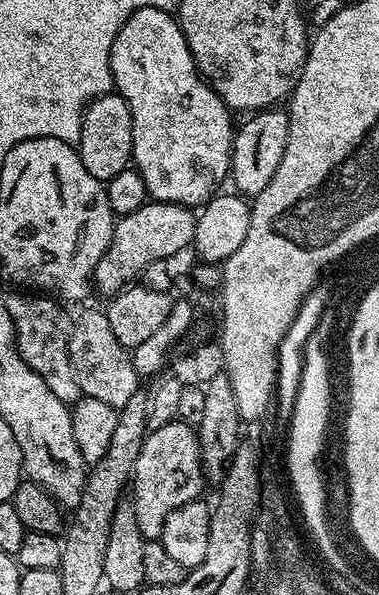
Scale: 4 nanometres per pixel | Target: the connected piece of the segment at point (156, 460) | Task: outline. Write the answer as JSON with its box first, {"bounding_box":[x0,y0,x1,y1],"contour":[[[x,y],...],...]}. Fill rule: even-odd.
{"bounding_box":[133,421,204,541],"contour":[[[174,421],[155,430],[148,430],[137,457],[133,491],[134,487],[133,504],[137,526],[147,541],[158,541],[163,532],[165,517],[169,517],[173,509],[181,509],[181,505],[204,494],[203,454],[199,448],[196,428],[192,424]]]}

